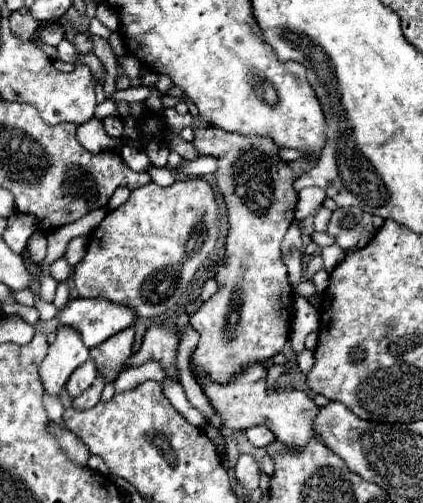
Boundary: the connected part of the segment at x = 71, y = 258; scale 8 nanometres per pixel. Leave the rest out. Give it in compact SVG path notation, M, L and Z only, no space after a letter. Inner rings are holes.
M75 237L75 239L69 243L69 247L67 247L67 251L65 251L63 257L65 257L67 263L73 267L73 265L77 265L77 263L83 259L85 249L87 249L87 237Z

